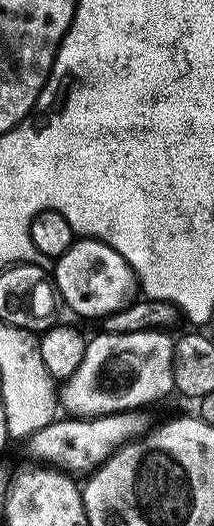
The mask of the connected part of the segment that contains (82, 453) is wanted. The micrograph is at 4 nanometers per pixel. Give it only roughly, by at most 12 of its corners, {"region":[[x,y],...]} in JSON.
{"region":[[133,412],[65,416],[32,434],[44,463],[95,470],[142,433]]}

